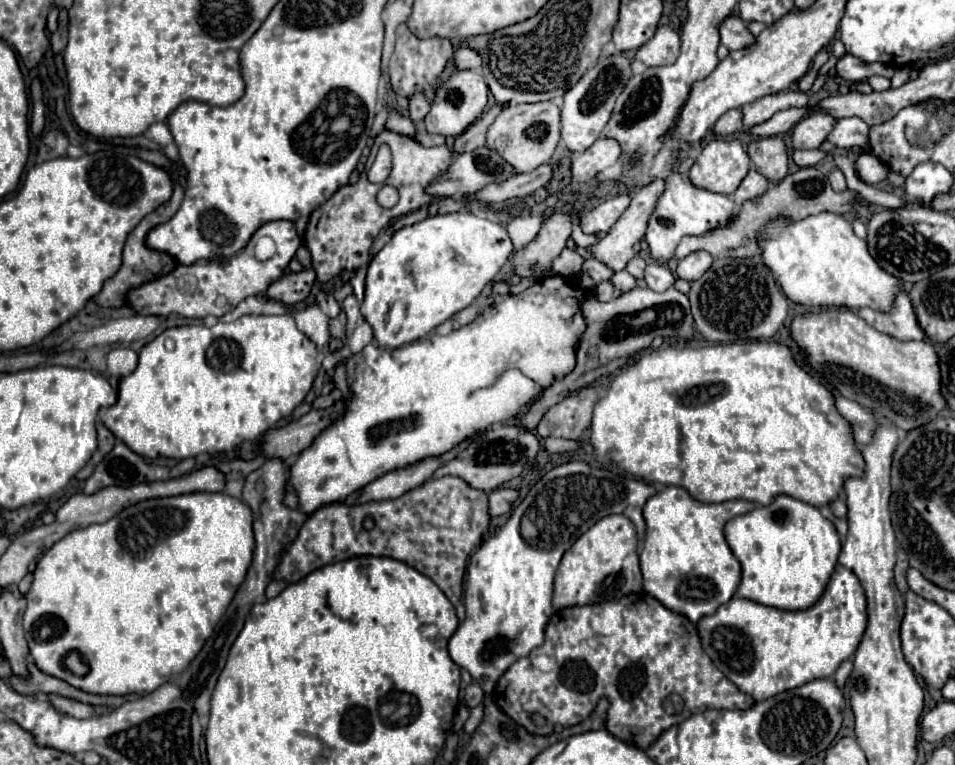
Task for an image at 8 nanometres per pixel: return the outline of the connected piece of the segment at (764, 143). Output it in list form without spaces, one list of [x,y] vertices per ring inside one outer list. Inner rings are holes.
[[[757,138],[749,144],[751,166],[769,182],[781,182],[787,176],[787,152],[781,138]]]

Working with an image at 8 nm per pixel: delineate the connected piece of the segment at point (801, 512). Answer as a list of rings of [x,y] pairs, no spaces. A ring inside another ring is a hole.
[[[787,494],[777,496],[769,506],[757,506],[747,514],[731,518],[725,524],[725,538],[743,568],[737,596],[781,610],[803,610],[813,606],[821,598],[841,552],[841,540],[833,522],[827,520],[815,506]]]

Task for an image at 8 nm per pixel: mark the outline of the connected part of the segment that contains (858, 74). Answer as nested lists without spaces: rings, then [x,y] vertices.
[[[849,52],[843,54],[837,60],[835,70],[847,82],[861,82],[861,80],[867,80],[867,78],[871,78],[875,74],[885,76],[885,78],[891,78],[893,76],[893,68],[891,66],[881,64],[881,62],[863,62],[861,58],[857,58],[857,56],[849,54]]]

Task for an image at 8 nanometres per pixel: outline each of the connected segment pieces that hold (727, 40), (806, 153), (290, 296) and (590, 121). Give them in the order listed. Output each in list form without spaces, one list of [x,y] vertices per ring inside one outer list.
[[[729,16],[721,24],[719,32],[721,32],[721,44],[727,46],[731,52],[749,48],[751,44],[755,44],[755,36],[749,32],[747,24],[739,16]]]
[[[819,148],[815,150],[802,150],[802,157],[799,157],[799,151],[795,151],[792,158],[799,167],[808,167],[816,165],[828,153],[821,151]]]
[[[301,270],[297,274],[287,274],[281,280],[273,282],[267,290],[267,296],[271,300],[283,302],[283,304],[295,304],[309,296],[311,288],[315,284],[315,272],[313,270]]]
[[[607,50],[597,60],[597,64],[589,68],[571,90],[565,92],[561,108],[561,138],[571,152],[585,152],[601,136],[613,114],[615,100],[623,92],[625,80],[631,76],[631,60],[623,52]]]

